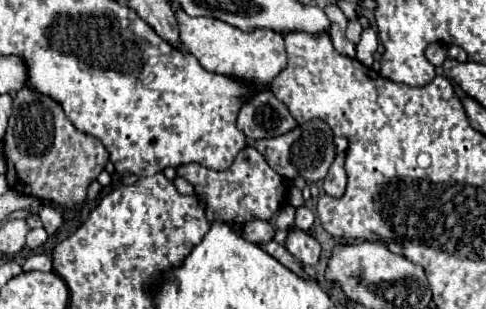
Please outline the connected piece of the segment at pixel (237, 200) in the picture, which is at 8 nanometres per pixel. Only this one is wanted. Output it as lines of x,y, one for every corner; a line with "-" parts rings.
247,145
245,149
239,151
239,155
235,157
233,165
225,171
213,171
207,167
201,167
197,163
189,163
189,165
181,165
177,167
179,177
185,177
193,187
197,197
205,197
207,199
207,219
219,219
225,223
235,223
235,225
243,225
245,221
259,217
259,219
269,219
273,213
277,213
285,203
287,203
287,185
283,181
281,175
277,175
267,161
263,159
263,155

